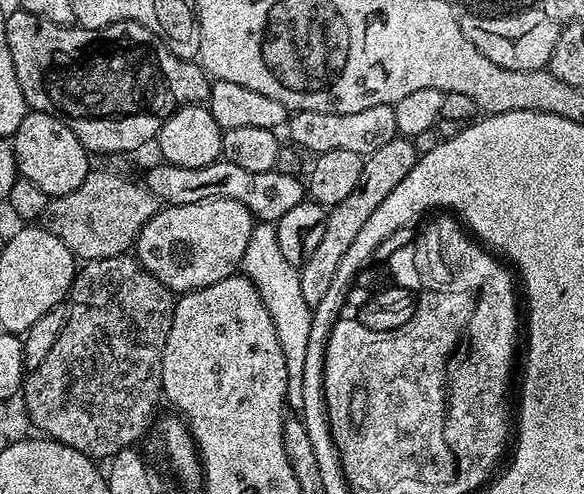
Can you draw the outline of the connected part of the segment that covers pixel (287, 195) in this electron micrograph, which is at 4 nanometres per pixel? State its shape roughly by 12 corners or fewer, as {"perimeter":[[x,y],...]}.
{"perimeter":[[154,166],[146,189],[167,206],[223,198],[277,223],[304,200],[301,177]]}

